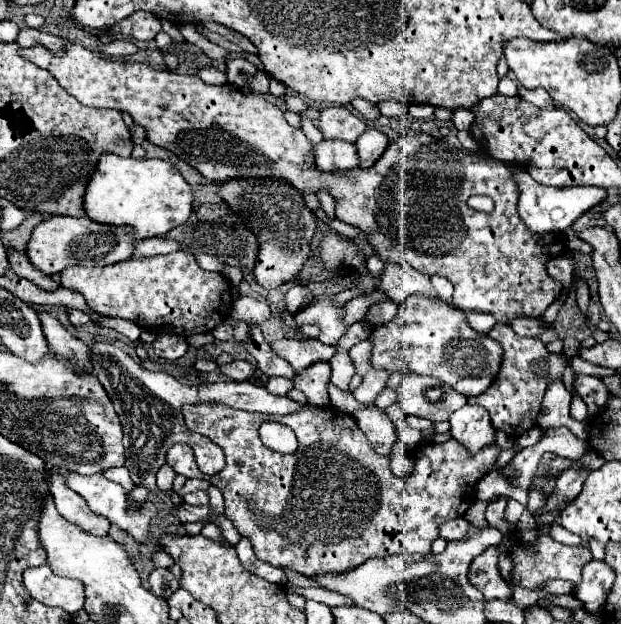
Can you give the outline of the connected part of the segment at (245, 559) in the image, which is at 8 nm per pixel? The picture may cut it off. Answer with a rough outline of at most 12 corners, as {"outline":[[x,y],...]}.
{"outline":[[248,537],[238,541],[238,553],[246,571],[286,585],[286,575],[256,557]]}

